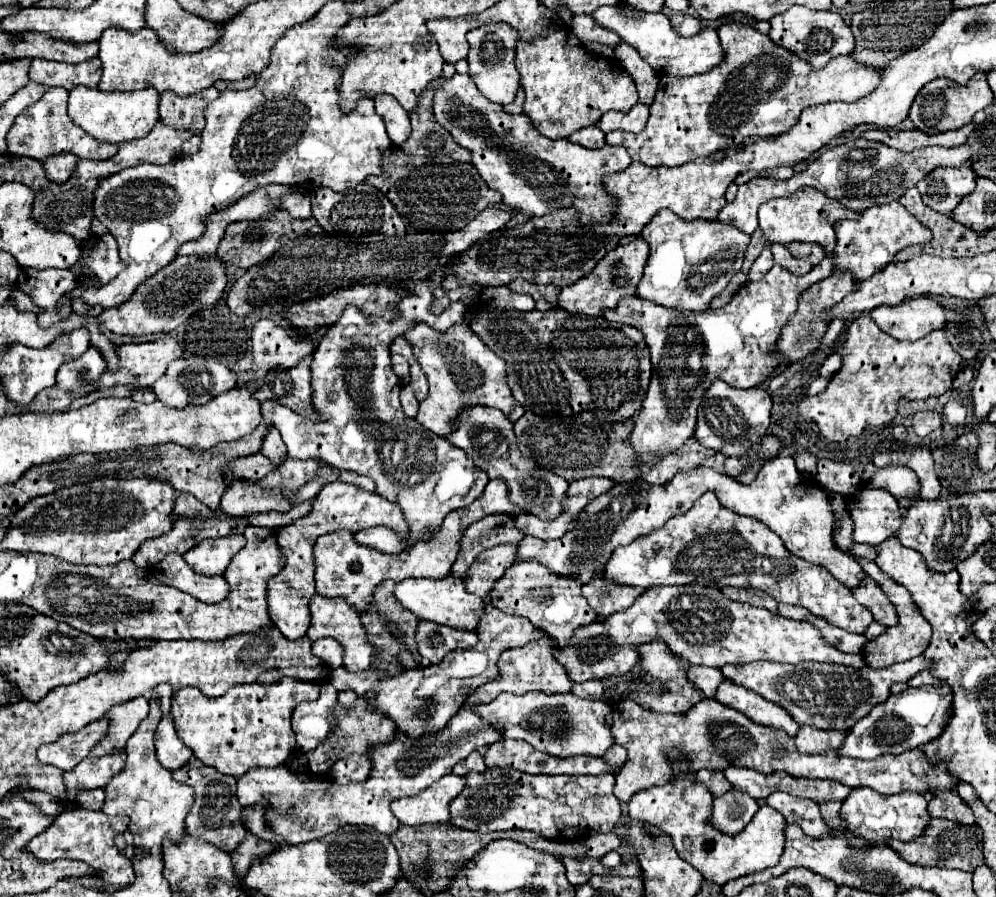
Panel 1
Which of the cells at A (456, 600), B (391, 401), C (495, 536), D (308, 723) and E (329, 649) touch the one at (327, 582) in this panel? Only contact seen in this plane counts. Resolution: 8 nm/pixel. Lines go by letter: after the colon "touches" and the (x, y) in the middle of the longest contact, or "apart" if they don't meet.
A: touches (423, 577)
B: touches (426, 533)
C: touches (468, 527)
D: apart
E: apart

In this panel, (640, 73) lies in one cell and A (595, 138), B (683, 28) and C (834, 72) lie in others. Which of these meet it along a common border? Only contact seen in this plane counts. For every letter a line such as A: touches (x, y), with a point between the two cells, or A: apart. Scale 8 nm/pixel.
A: apart
B: apart
C: touches (655, 92)

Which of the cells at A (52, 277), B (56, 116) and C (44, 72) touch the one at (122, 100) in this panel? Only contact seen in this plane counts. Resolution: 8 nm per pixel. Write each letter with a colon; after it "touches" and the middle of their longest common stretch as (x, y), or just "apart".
A: apart
B: touches (84, 129)
C: touches (83, 85)

